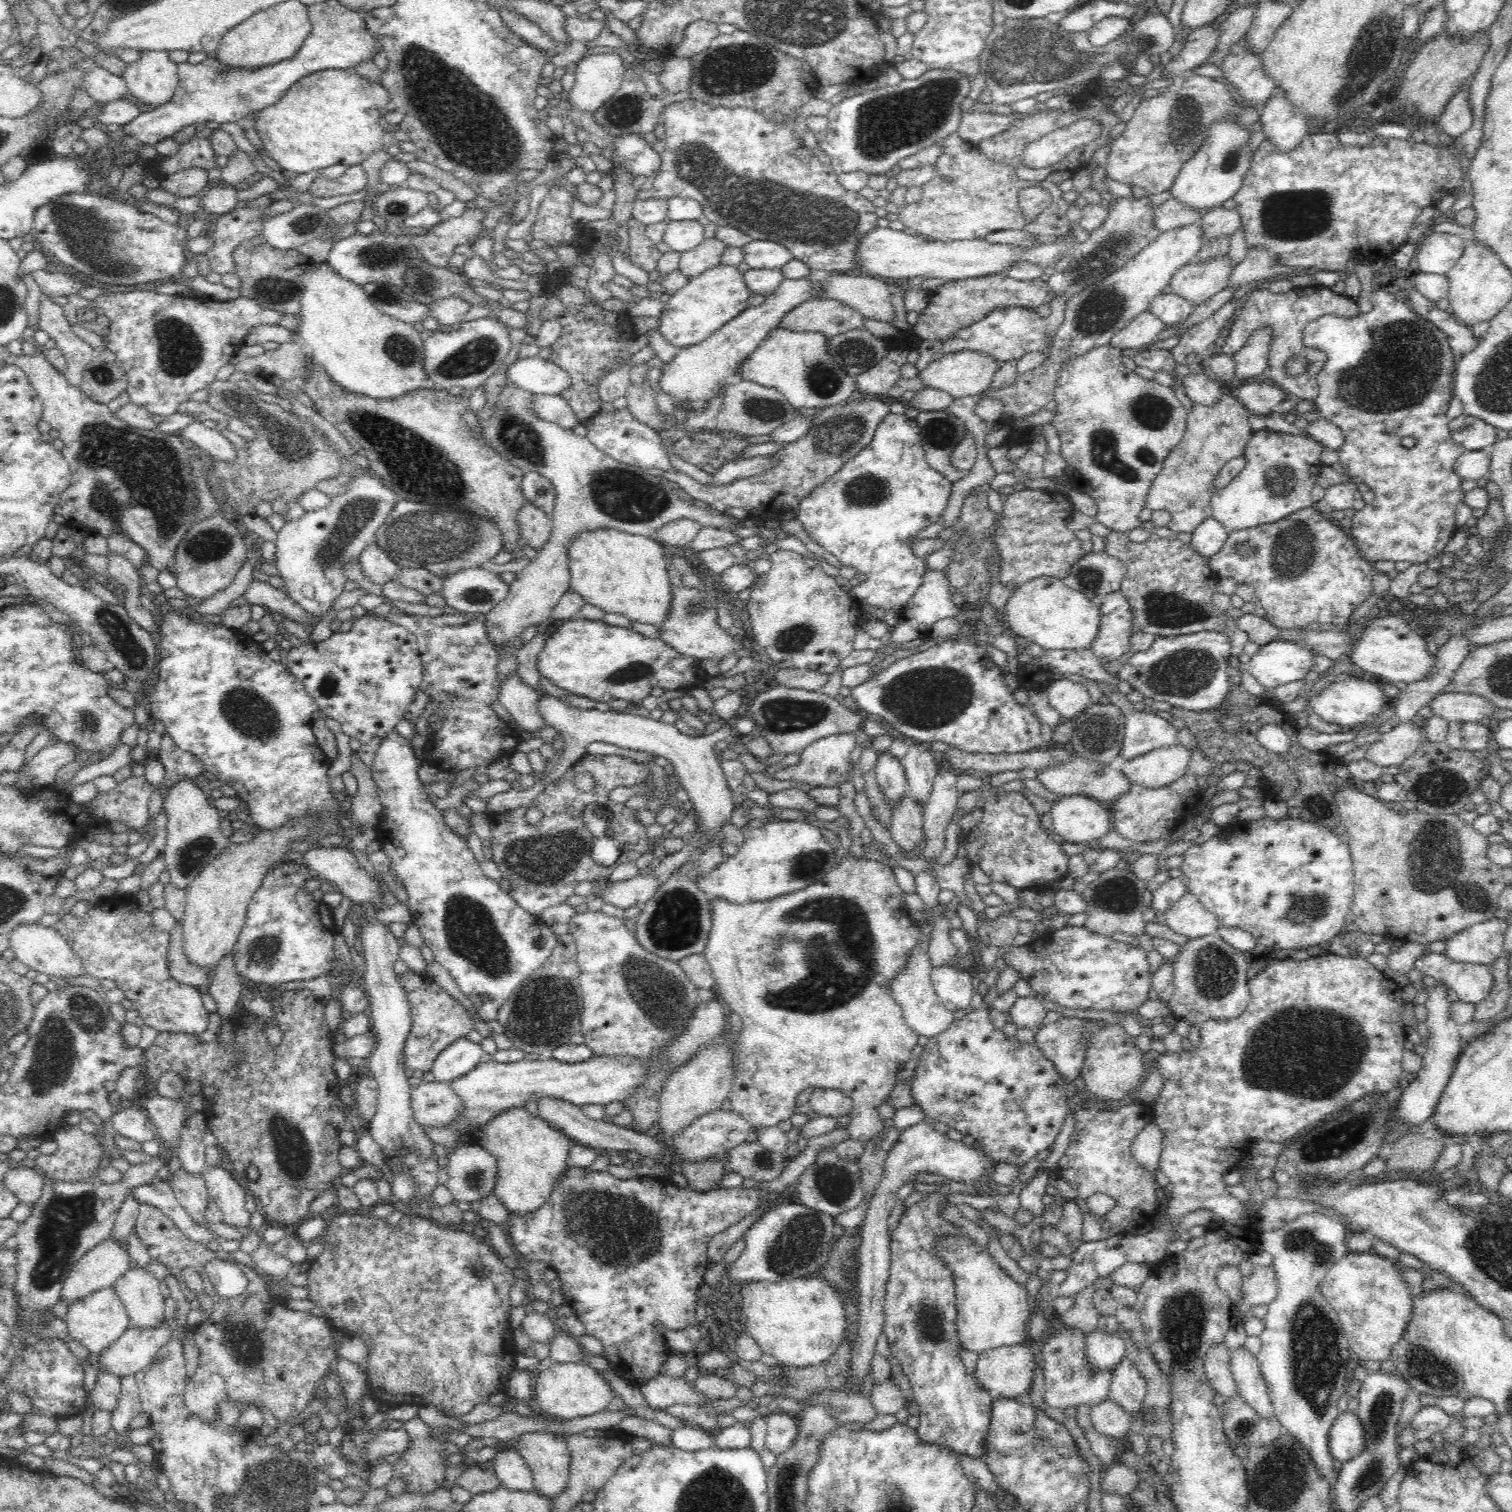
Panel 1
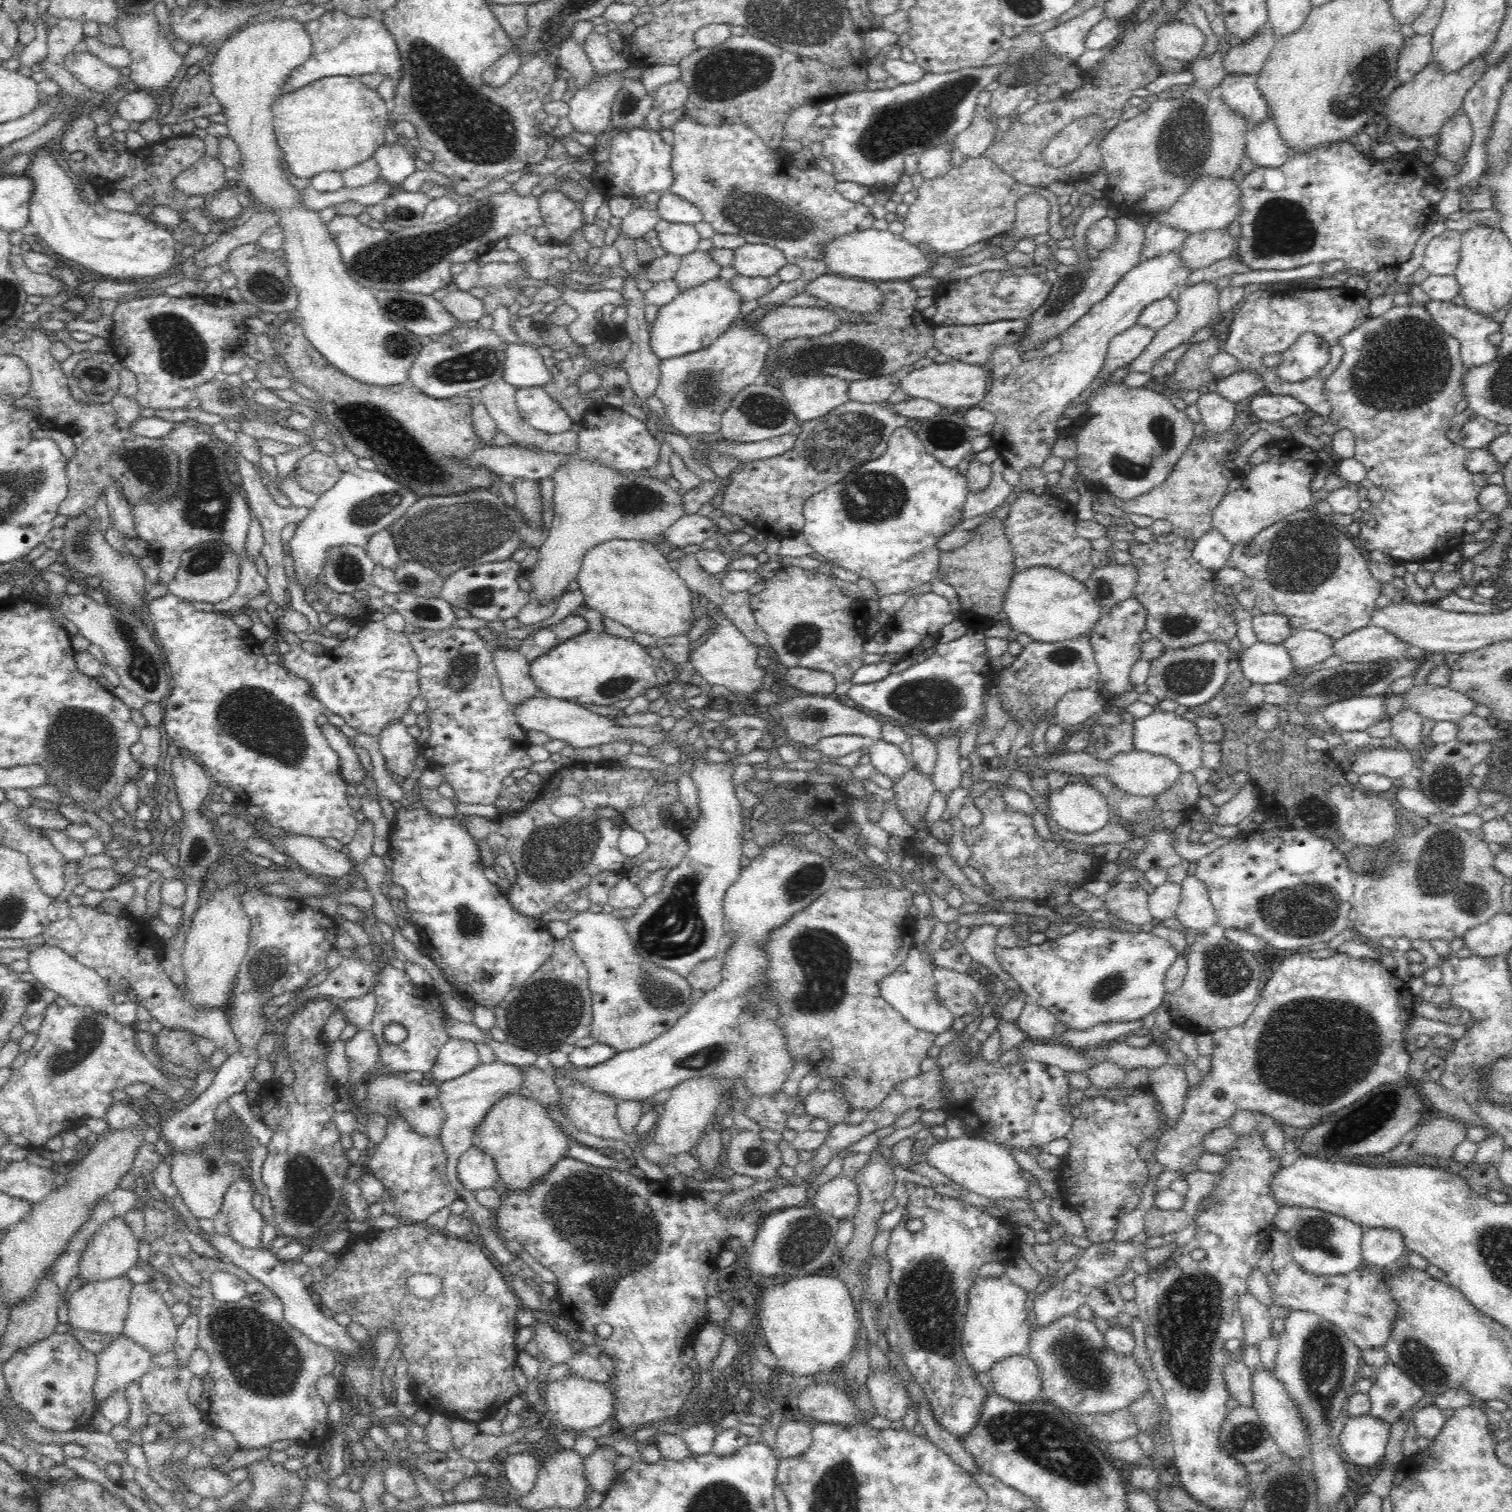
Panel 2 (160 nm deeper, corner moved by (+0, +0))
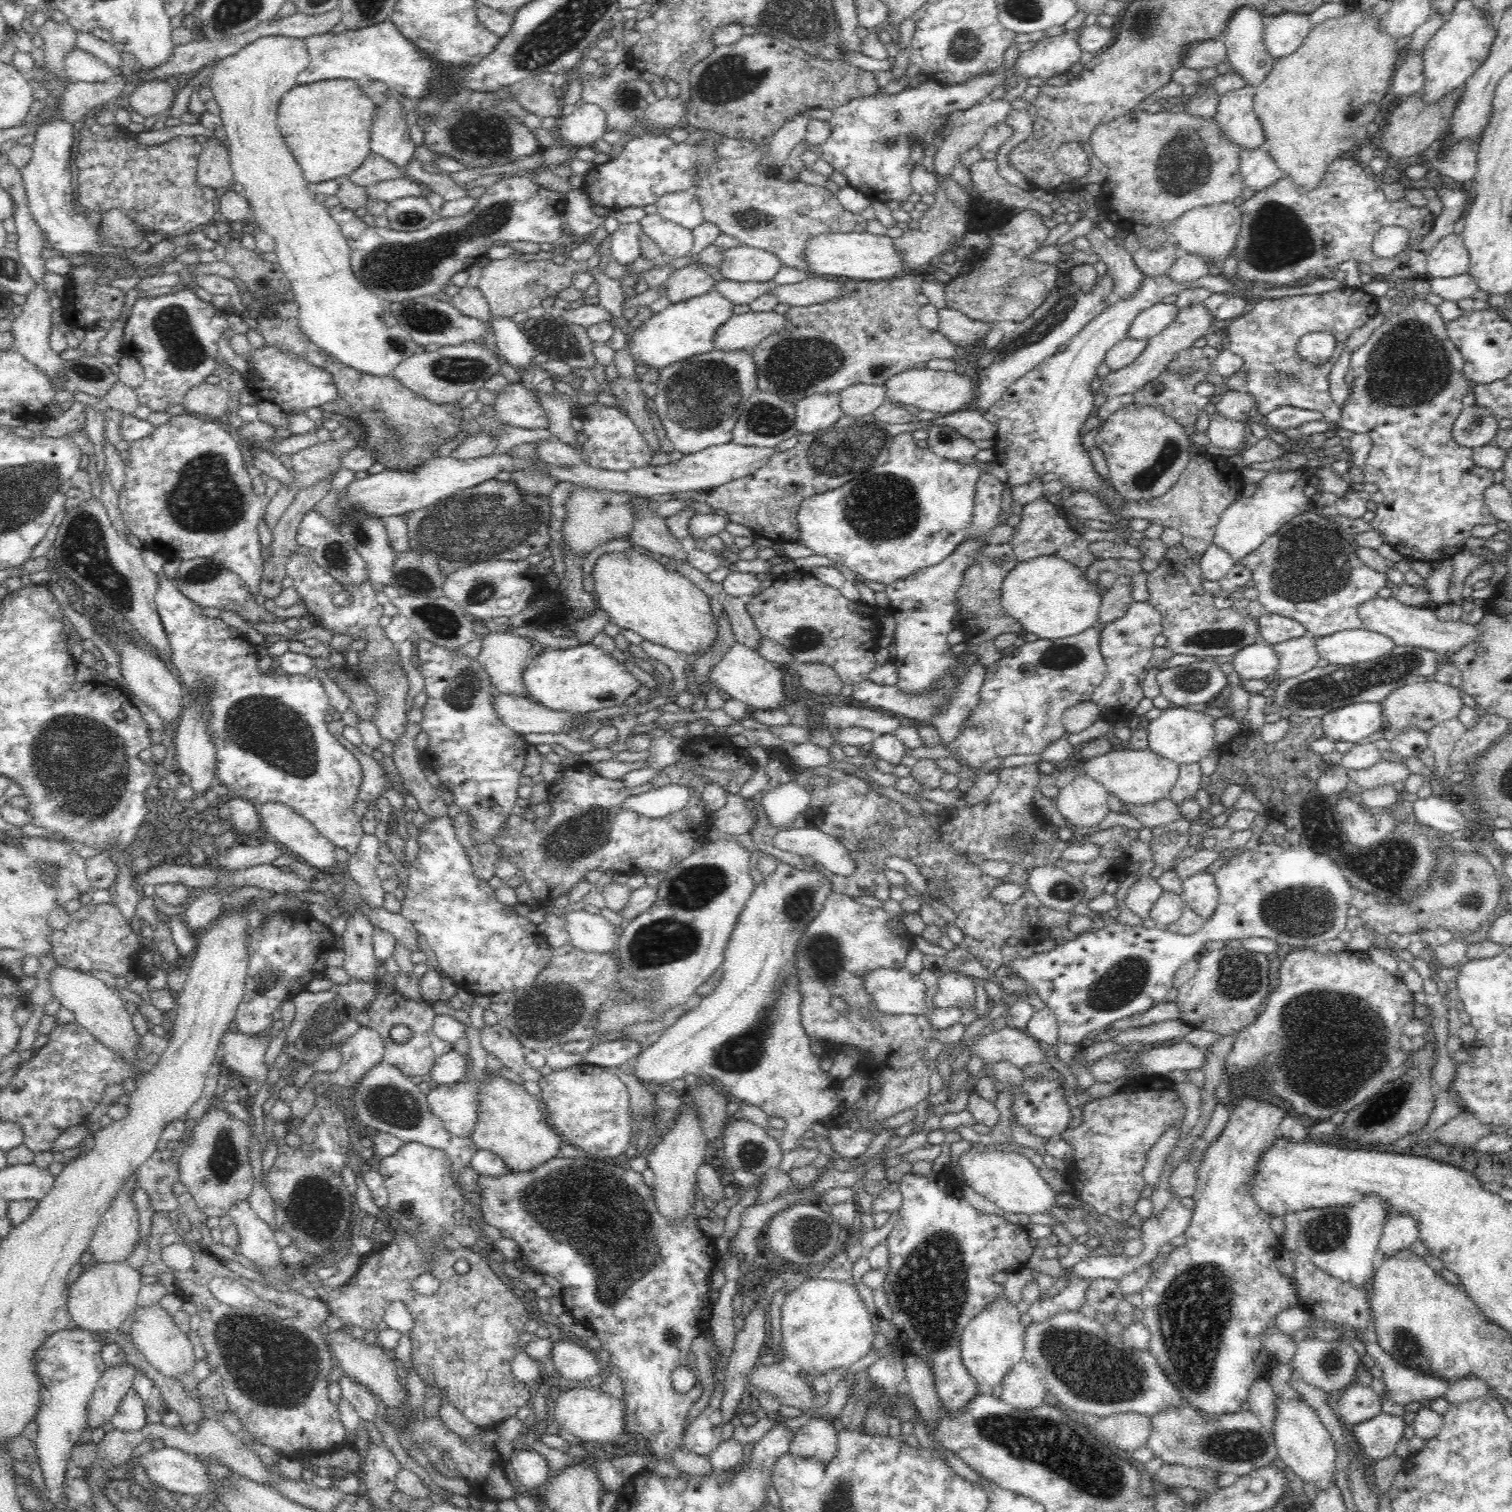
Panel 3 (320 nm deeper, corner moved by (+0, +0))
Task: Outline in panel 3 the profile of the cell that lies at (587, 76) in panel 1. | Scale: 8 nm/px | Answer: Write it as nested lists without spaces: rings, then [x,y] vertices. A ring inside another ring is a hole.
[[[581,102],[571,115],[560,117],[557,126],[554,128],[558,145],[575,152],[586,147],[595,147],[596,142],[603,138],[608,132],[606,113],[595,104]]]

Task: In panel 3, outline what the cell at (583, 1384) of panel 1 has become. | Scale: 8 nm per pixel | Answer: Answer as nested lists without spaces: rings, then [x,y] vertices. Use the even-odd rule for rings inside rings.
[[[589,1385],[580,1388],[562,1389],[560,1395],[553,1403],[550,1403],[553,1411],[553,1419],[556,1424],[570,1434],[579,1438],[582,1442],[590,1444],[608,1444],[608,1446],[618,1446],[628,1444],[626,1422],[625,1422],[625,1402],[618,1400],[600,1388]]]

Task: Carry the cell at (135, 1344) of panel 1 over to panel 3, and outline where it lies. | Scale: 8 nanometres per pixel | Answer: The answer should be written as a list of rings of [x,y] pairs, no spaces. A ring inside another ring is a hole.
[[[126,1359],[121,1364],[107,1367],[86,1408],[88,1429],[98,1430],[111,1423],[126,1392],[132,1388],[136,1370]]]

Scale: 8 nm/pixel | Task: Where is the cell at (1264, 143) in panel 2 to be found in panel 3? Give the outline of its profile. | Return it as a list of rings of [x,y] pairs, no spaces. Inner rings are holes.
[[[1266,142],[1257,149],[1241,151],[1238,168],[1242,184],[1252,190],[1254,194],[1265,191],[1283,176],[1282,171],[1276,167],[1276,163],[1268,155]]]

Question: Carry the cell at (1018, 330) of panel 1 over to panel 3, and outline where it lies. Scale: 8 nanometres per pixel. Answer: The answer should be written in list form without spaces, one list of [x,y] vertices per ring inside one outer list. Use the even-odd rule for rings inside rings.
[[[940,308],[938,316],[941,322],[939,331],[947,340],[955,342],[958,346],[972,346],[974,353],[981,347],[982,338],[990,328],[989,322],[974,320],[955,308]]]

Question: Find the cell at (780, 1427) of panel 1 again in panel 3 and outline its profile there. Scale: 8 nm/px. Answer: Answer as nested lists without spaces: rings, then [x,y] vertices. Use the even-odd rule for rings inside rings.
[[[813,1416],[803,1428],[796,1430],[789,1454],[830,1464],[840,1452],[838,1434],[840,1428],[832,1419]]]

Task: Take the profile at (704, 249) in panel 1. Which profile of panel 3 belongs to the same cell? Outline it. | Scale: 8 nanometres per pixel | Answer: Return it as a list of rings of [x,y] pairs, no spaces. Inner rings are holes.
[[[698,263],[673,271],[666,283],[666,295],[670,304],[681,303],[702,296],[715,289],[716,279],[702,270]]]

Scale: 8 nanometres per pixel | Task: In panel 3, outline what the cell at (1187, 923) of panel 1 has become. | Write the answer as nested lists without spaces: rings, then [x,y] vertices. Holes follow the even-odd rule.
[[[1198,871],[1182,881],[1181,900],[1199,916],[1208,920],[1217,907],[1219,890],[1215,885],[1215,874]]]

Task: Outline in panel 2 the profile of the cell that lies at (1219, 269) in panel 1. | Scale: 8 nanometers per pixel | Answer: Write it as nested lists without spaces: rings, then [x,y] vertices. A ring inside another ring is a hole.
[[[1202,282],[1194,286],[1186,285],[1180,290],[1180,296],[1177,300],[1177,313],[1174,320],[1171,320],[1165,327],[1160,330],[1154,331],[1154,336],[1150,344],[1140,353],[1138,358],[1128,363],[1127,375],[1138,372],[1140,374],[1151,374],[1151,370],[1156,366],[1156,363],[1167,353],[1181,344],[1190,342],[1189,338],[1194,336],[1196,332],[1200,332],[1206,326],[1212,326],[1214,319],[1218,318],[1218,296],[1219,292],[1216,291],[1214,283]]]

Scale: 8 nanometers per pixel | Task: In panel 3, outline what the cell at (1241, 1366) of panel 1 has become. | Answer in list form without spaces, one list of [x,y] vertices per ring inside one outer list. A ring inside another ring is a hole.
[[[1277,1400],[1276,1426],[1274,1426],[1274,1441],[1276,1442],[1279,1460],[1292,1470],[1304,1483],[1314,1486],[1317,1494],[1328,1492],[1336,1486],[1337,1449],[1335,1441],[1325,1428],[1316,1411],[1302,1401]]]

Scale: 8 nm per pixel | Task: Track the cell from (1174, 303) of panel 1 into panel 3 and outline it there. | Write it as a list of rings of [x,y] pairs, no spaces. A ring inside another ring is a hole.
[[[1158,303],[1142,311],[1132,322],[1126,337],[1148,342],[1176,320],[1174,303]]]

